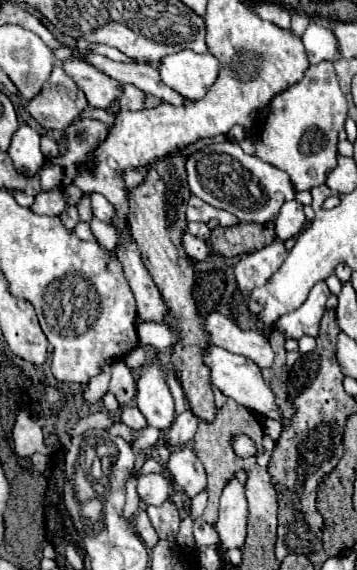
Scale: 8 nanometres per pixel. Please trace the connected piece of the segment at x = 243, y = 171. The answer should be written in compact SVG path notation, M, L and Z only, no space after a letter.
M231 140L203 146L187 158L185 170L191 194L219 210L235 214L243 222L269 222L277 216L283 202L295 198L295 186L283 170L263 162L257 156L245 154L241 146Z

